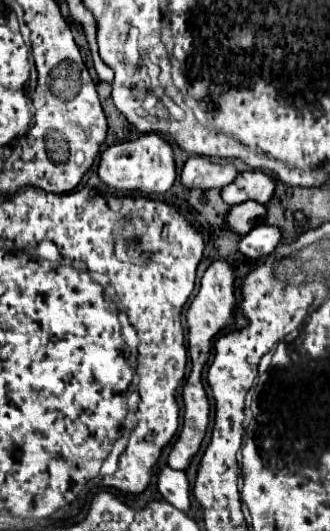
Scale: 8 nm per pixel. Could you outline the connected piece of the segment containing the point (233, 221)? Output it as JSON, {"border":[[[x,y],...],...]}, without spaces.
{"border":[[[240,202],[226,212],[226,224],[234,234],[248,234],[248,230],[258,224],[258,220],[266,214],[266,208],[258,202]]]}

